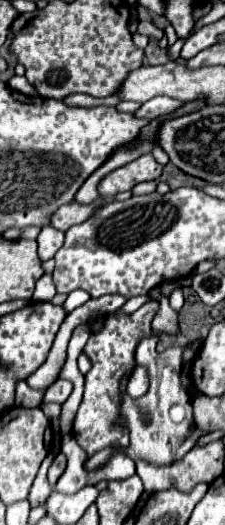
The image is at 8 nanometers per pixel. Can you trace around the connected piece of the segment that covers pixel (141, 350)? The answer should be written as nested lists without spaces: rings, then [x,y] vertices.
[[[146,339],[140,343],[136,351],[136,363],[144,365],[144,369],[148,371],[150,389],[140,399],[128,399],[128,403],[122,403],[122,421],[130,429],[130,445],[122,449],[106,449],[89,457],[85,463],[88,471],[100,469],[107,464],[114,451],[120,451],[134,461],[146,461],[164,467],[174,461],[180,461],[195,446],[196,441],[207,434],[201,429],[194,429],[194,433],[188,431],[194,417],[192,417],[192,399],[188,391],[184,391],[180,385],[182,347],[156,353],[156,339]]]

